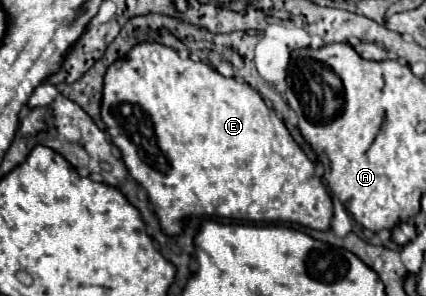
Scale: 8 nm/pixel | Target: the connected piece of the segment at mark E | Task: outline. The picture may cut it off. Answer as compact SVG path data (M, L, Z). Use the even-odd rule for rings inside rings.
M141 43L131 49L131 53L119 61L115 61L107 73L105 73L105 87L103 87L103 101L101 101L101 117L107 125L107 133L111 135L111 141L121 149L123 163L129 171L129 175L149 193L151 203L155 205L155 213L159 217L159 223L167 235L179 235L185 229L185 223L191 217L231 217L231 219L243 219L243 221L289 221L299 223L311 229L327 231L331 227L333 219L333 203L331 197L321 183L319 177L315 177L315 165L313 161L303 153L303 149L295 143L291 133L287 131L285 123L275 115L273 109L269 109L261 95L249 87L247 83L239 79L227 79L221 73L217 73L213 67L181 59L175 49L169 49L159 43Z

